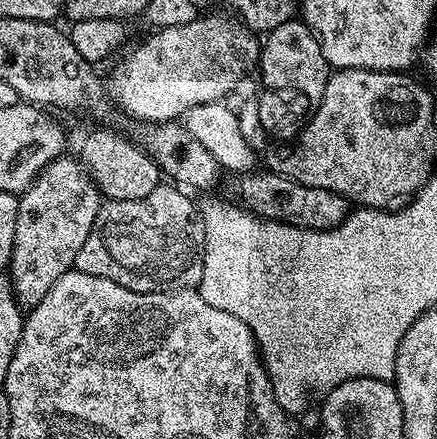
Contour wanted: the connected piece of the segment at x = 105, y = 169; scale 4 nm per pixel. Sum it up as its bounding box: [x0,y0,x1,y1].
[77,130,161,200]

